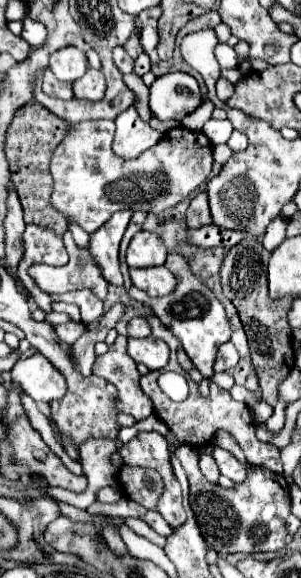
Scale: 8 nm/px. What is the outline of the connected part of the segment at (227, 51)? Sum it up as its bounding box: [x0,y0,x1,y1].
[214,45,238,69]

